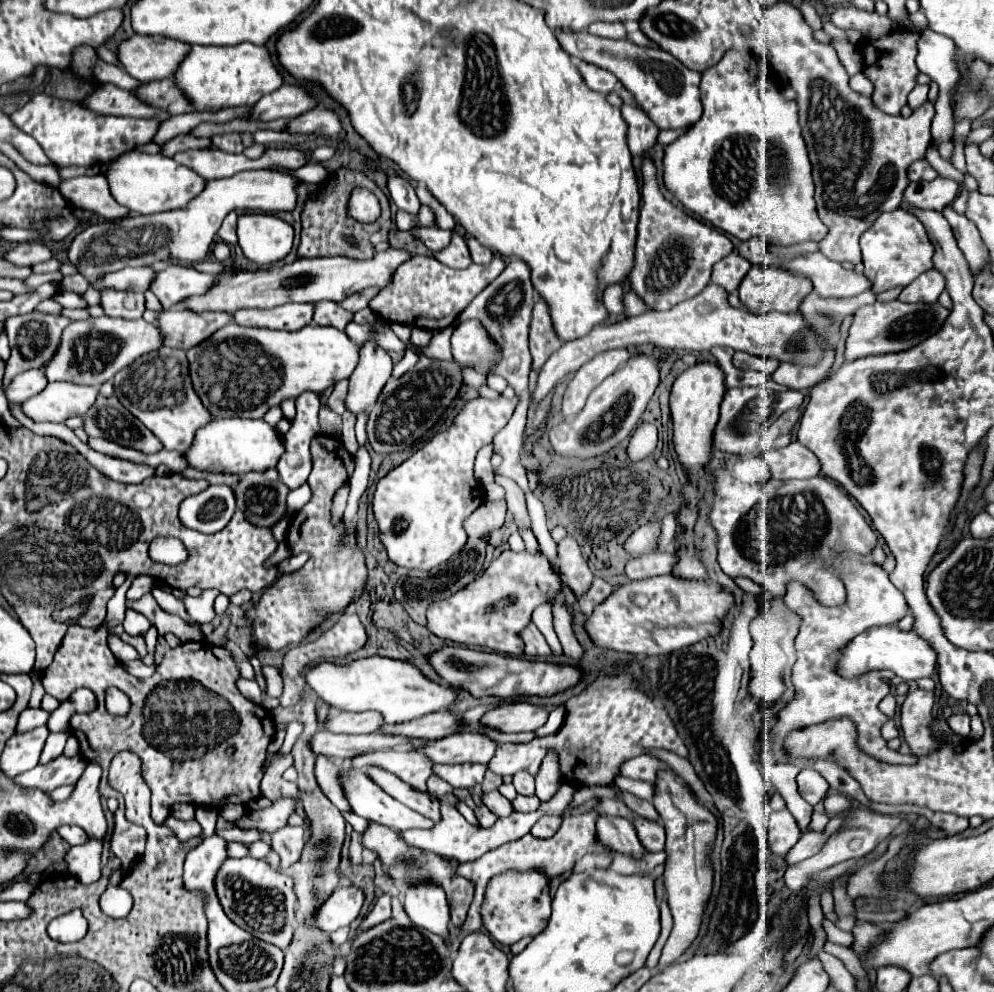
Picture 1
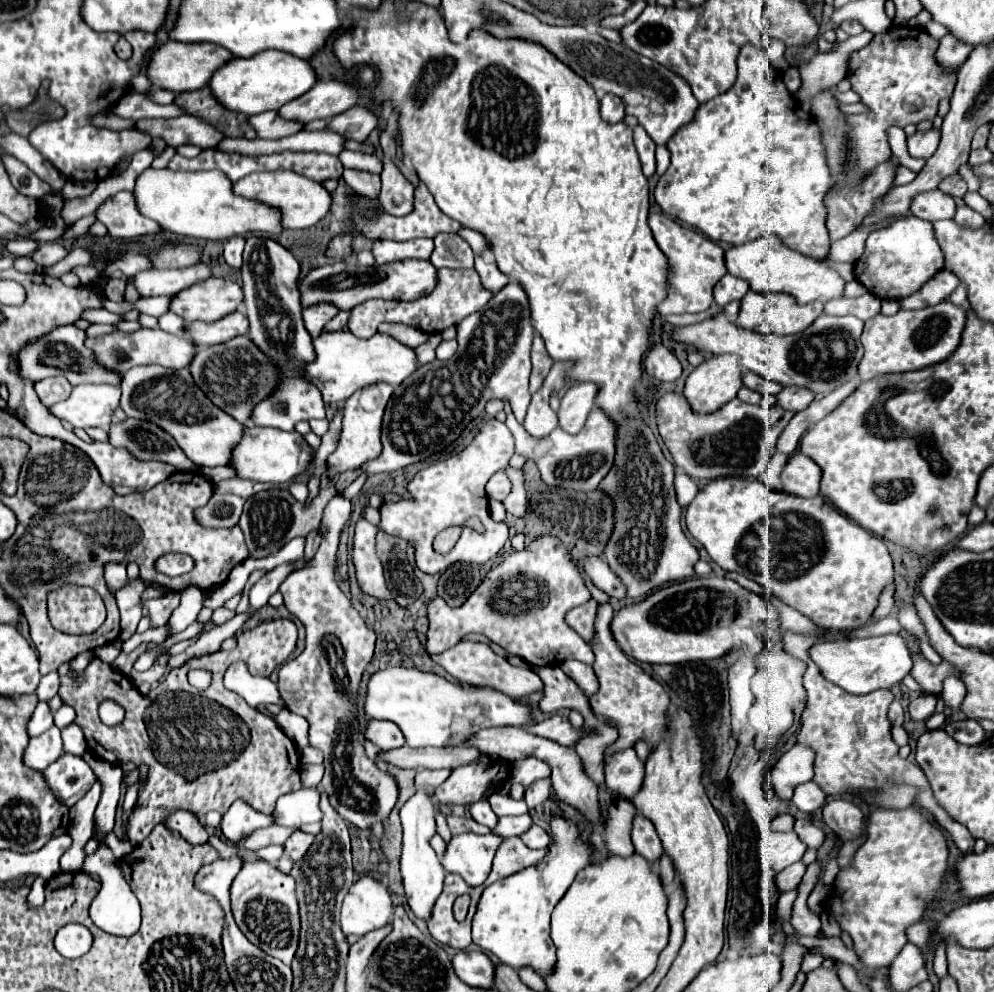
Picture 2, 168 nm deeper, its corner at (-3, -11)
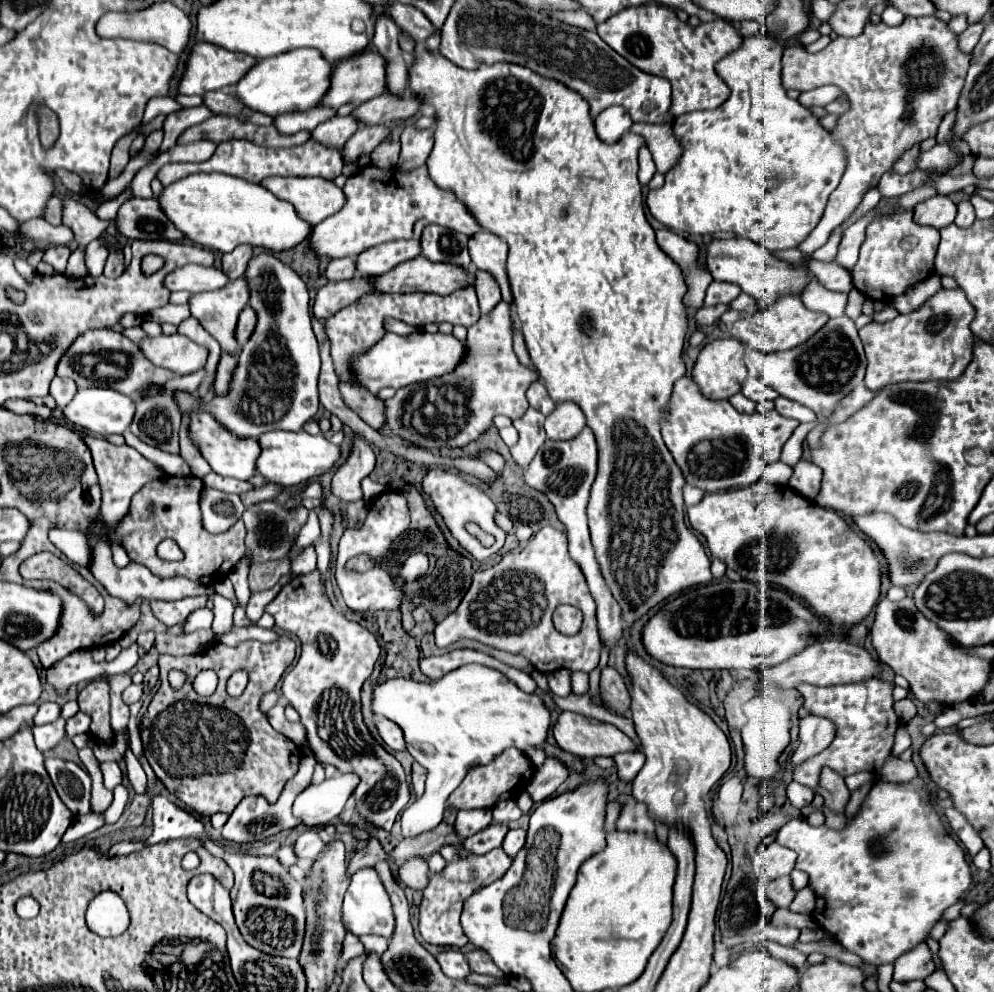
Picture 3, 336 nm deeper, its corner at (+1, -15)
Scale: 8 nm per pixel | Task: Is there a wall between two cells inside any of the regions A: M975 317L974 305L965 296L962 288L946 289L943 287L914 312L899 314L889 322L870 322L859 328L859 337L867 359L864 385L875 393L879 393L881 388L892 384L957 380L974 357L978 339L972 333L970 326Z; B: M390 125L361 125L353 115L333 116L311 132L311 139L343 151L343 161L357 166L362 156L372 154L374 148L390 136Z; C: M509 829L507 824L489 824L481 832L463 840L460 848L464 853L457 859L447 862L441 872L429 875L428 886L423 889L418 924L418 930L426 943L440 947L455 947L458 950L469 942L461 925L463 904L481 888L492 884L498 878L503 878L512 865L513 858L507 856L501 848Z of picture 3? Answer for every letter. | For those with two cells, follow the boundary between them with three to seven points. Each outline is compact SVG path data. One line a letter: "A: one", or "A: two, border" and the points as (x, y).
A: one
B: two, border (361, 125), (341, 147), (342, 150)
C: two, border (500, 847), (494, 847), (482, 854), (464, 853)

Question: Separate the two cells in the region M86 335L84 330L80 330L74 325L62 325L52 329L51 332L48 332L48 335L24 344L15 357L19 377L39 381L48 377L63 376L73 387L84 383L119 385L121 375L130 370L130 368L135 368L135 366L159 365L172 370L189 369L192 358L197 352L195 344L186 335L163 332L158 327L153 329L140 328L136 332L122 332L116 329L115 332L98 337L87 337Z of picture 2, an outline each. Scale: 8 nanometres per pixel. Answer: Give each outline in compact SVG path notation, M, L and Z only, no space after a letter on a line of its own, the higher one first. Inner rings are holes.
M62 325L52 329L48 335L24 344L15 357L19 377L39 381L48 377L63 376L73 387L84 383L119 385L121 379L119 373L102 368L99 363L95 362L93 352L85 345L86 335L84 330L74 325Z
M158 327L140 328L136 332L122 332L116 329L109 334L85 338L85 345L93 352L96 363L119 375L123 375L135 366L159 365L172 370L189 369L192 358L197 352L195 344L186 335L163 332Z

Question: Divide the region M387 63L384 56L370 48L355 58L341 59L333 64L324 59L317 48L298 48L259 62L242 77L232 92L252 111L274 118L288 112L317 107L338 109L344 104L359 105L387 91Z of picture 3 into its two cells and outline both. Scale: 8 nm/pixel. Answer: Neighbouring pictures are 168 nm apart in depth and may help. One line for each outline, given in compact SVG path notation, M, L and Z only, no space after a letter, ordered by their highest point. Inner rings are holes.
M372 47L364 54L356 55L355 58L341 59L333 68L330 89L319 107L338 109L344 104L359 105L376 96L381 96L384 91L387 91L386 70L387 63L384 56L379 55Z
M298 48L259 62L242 77L232 92L252 111L274 118L288 112L306 111L319 107L330 89L335 64L324 59L317 48Z

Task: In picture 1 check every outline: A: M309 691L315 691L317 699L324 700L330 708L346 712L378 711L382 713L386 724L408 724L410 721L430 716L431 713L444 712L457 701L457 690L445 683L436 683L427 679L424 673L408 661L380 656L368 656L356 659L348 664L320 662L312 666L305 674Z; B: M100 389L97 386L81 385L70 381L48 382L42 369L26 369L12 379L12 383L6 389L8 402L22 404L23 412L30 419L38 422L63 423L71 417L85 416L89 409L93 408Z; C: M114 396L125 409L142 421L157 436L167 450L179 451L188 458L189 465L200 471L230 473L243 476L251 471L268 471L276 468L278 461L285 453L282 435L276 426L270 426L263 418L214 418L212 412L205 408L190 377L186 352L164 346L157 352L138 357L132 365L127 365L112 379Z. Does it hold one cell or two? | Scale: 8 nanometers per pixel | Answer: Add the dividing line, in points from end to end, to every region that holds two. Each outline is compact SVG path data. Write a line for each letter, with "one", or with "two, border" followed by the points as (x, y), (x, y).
A: one
B: two, border (48, 382), (37, 394), (31, 396), (22, 404)
C: two, border (214, 420), (203, 425), (196, 432), (192, 443), (185, 453)

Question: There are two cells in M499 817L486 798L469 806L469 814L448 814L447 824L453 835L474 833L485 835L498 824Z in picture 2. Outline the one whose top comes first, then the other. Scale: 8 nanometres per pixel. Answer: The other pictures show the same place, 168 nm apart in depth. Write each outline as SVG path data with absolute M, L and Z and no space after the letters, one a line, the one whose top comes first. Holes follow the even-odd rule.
M486 798L483 800L478 800L469 806L469 815L476 820L476 822L483 824L483 826L488 826L490 829L496 828L498 824L499 817L492 810L490 802Z
M448 814L447 824L453 835L462 833L485 835L486 832L492 831L488 826L476 822L469 814Z

